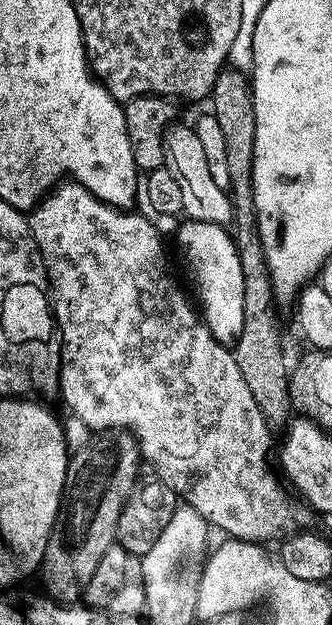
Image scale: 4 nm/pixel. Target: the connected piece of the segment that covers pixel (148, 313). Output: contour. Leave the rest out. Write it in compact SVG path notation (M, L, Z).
M62 181L27 215L33 240L37 242L37 252L41 254L41 260L45 266L47 294L53 308L55 330L61 340L59 395L60 398L65 398L65 403L69 406L68 414L85 421L94 432L110 429L131 431L141 447L142 460L148 466L150 463L157 470L154 472L177 494L178 500L197 509L210 528L218 527L219 530L226 531L224 534L228 538L265 545L268 544L268 539L279 538L280 540L282 537L312 528L313 518L315 518L313 508L290 494L286 484L279 478L278 472L274 468L274 472L269 468L269 446L273 443L271 437L273 435L263 413L260 412L259 405L255 403L251 395L251 389L247 387L243 379L243 373L239 371L234 352L224 347L219 341L215 341L215 337L211 337L198 308L194 306L191 299L191 304L189 304L184 289L169 276L169 259L165 256L165 243L161 240L156 225L152 223L154 220L148 214L145 214L146 216L136 215L135 212L136 210L133 209L112 207L99 201L99 197L95 197L83 185L72 181Z

